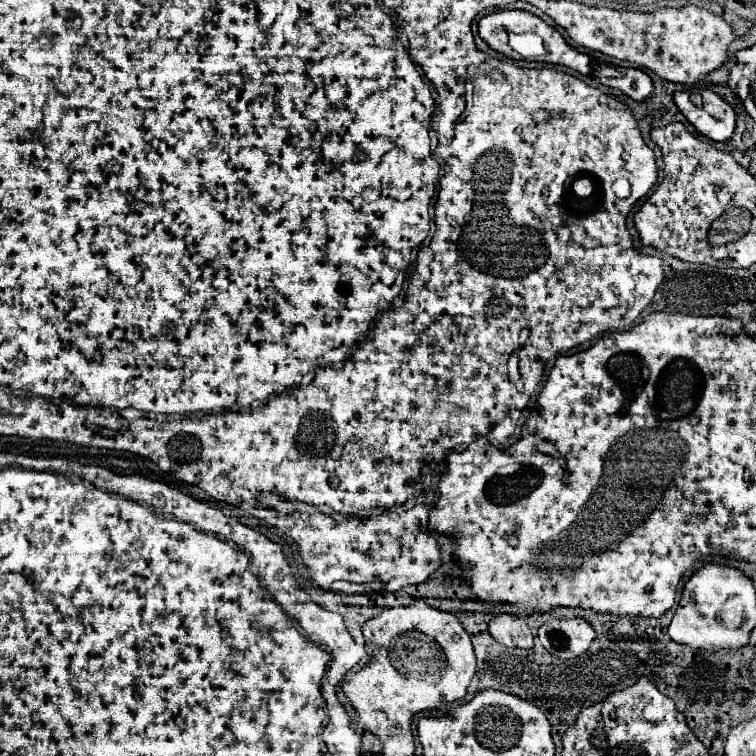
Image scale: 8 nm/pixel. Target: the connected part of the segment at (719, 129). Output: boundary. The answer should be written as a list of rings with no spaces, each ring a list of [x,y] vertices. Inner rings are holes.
[[[693,87],[687,91],[677,91],[673,101],[697,133],[713,141],[727,141],[733,135],[735,111],[717,93]]]

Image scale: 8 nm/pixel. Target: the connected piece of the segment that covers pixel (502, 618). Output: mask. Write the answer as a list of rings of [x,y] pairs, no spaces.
[[[497,613],[489,621],[489,633],[493,639],[507,647],[533,647],[533,633],[523,617],[511,613]]]

